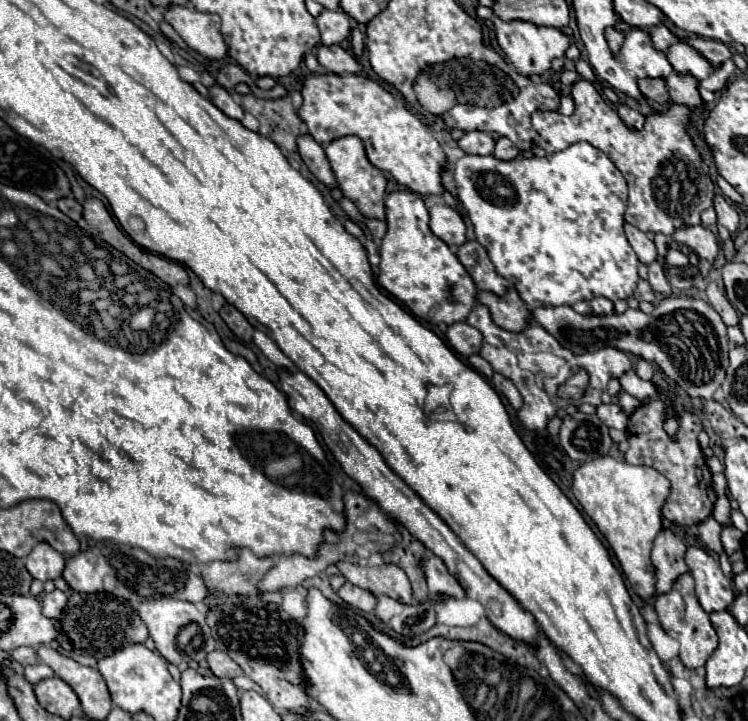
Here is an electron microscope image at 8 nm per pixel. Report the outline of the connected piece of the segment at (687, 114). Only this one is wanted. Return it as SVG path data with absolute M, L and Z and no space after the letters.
M579 78L571 88L571 98L575 100L575 112L571 116L541 110L532 114L543 150L551 154L577 142L589 142L605 152L629 184L625 222L637 226L641 232L671 234L679 226L699 224L699 214L713 204L715 186L709 178L709 166L703 162L687 130L695 108L673 102L665 112L649 114L641 130L629 130L589 80Z

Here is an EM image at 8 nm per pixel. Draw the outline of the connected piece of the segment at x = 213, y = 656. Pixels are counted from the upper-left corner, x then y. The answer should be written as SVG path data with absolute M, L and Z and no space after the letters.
M211 652L207 656L207 662L209 662L211 672L219 678L235 678L243 674L241 666L237 666L237 662L233 662L233 658L225 652Z

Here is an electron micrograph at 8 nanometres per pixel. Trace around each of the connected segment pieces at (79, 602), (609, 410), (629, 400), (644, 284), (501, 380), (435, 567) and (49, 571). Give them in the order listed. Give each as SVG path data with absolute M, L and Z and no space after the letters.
M73 592L69 602L61 614L61 628L73 642L73 650L85 656L103 658L109 656L129 644L145 642L149 638L149 630L139 618L139 614L131 608L127 600L117 600L111 594L81 594Z
M609 404L609 406L597 406L596 414L601 418L603 422L609 428L619 428L619 430L626 430L628 424L628 417L619 412L621 408L617 404Z
M623 392L623 394L617 398L617 402L619 402L619 406L625 410L625 414L631 414L631 412L641 404L637 398L633 398L633 396L627 394L627 392Z
M639 280L639 284L637 284L637 290L635 290L635 294L633 294L637 300L647 300L647 302L655 302L655 292L653 292L653 288L651 288L651 284L649 284L649 280Z
M495 374L495 376L491 378L491 382L493 382L493 388L495 388L499 394L503 394L515 410L521 408L523 398L521 398L519 390L515 388L515 384L513 384L509 378L505 378L505 376L501 376L501 374Z
M427 554L419 562L421 570L425 572L427 584L429 584L429 594L447 594L451 598L463 598L465 592L459 586L459 582L449 574L445 562L437 558L435 554Z
M39 542L25 558L25 568L29 570L29 574L41 582L57 580L63 572L63 566L65 566L63 556L47 542Z

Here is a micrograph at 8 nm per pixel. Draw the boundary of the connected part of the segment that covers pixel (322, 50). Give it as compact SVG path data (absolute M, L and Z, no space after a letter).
M339 44L319 46L317 60L329 72L335 72L335 74L359 74L359 70L363 70L363 66L357 62L357 58L351 52L343 50Z

